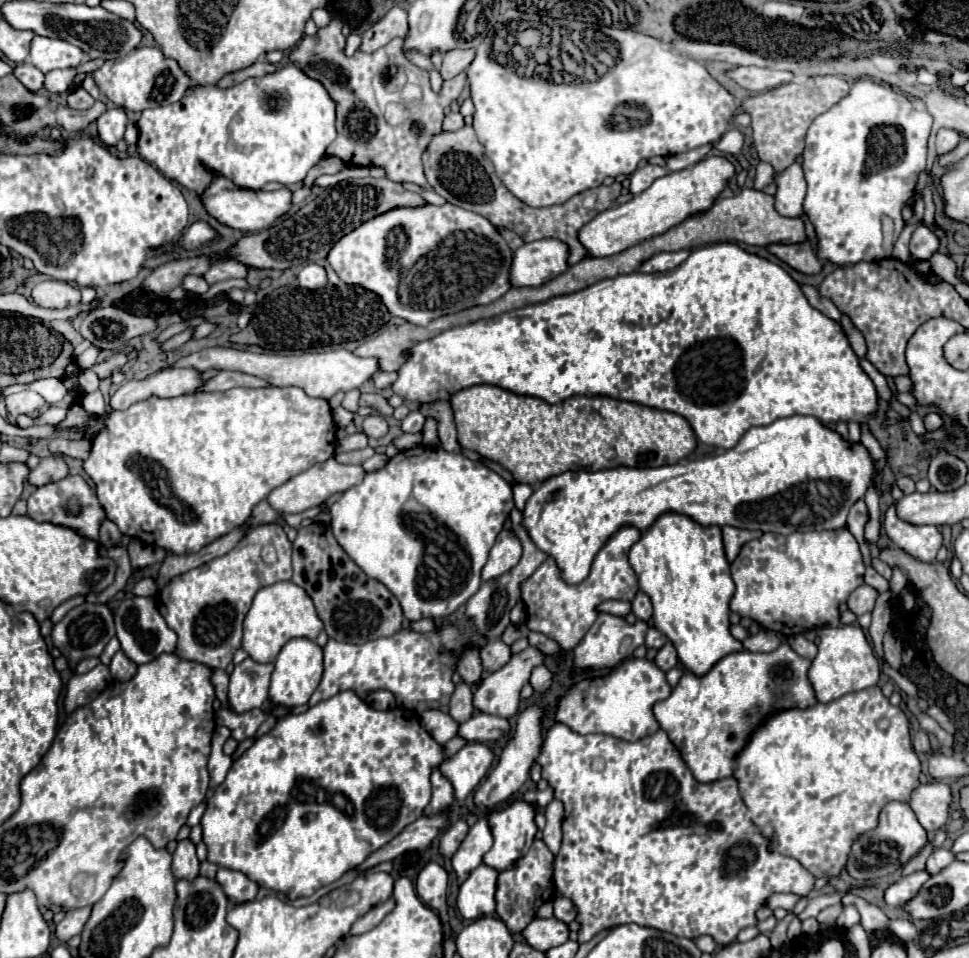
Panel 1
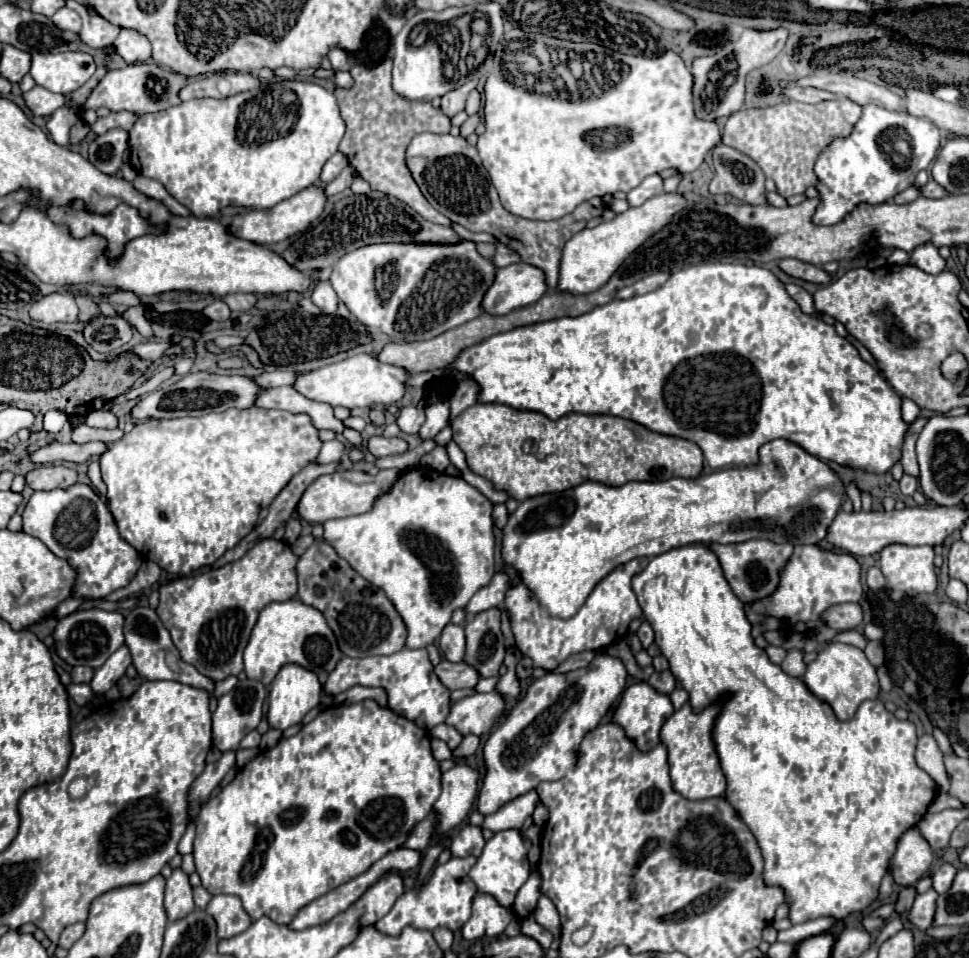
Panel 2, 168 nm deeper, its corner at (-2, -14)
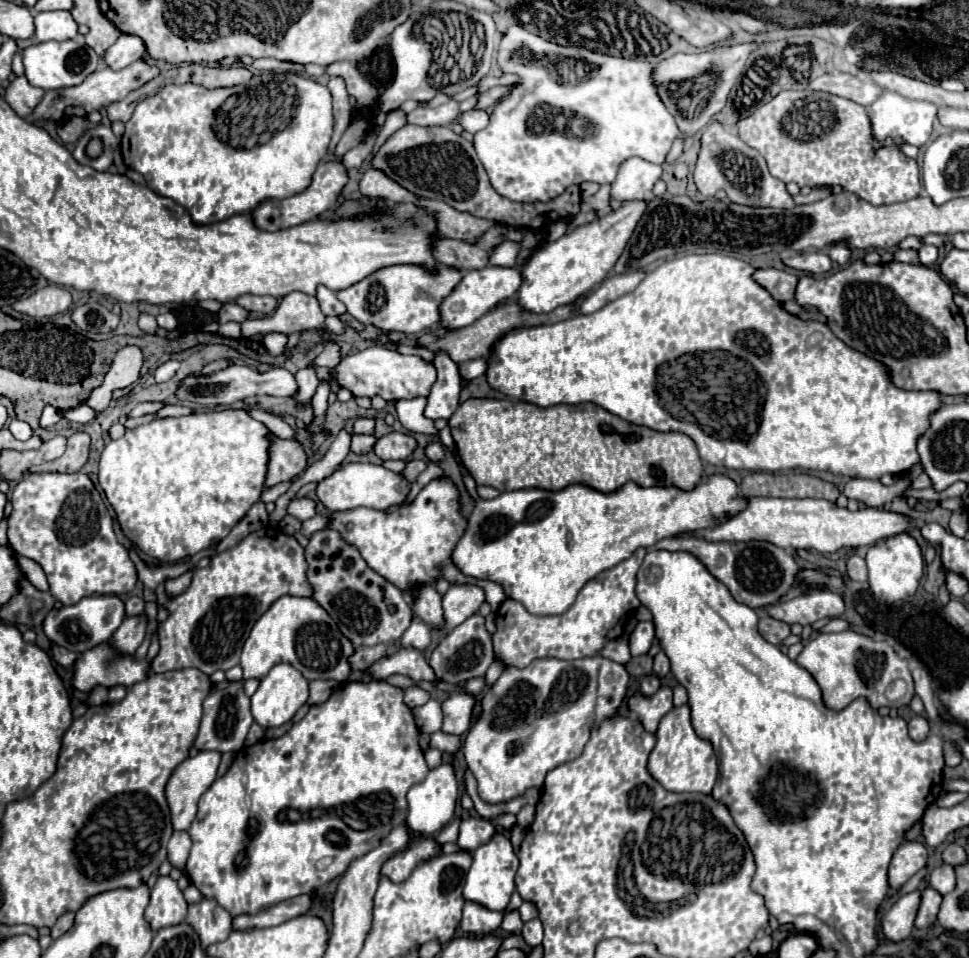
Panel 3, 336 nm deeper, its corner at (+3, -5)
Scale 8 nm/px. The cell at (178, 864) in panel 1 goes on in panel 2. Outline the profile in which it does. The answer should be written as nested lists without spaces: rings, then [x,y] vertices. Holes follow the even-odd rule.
[[[174,869],[172,875],[166,879],[164,909],[168,921],[178,921],[194,909],[192,887],[188,883],[188,875],[182,869]]]

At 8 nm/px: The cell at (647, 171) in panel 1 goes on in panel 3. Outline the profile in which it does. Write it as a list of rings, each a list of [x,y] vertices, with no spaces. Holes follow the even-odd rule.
[[[629,158],[621,164],[615,182],[611,184],[611,196],[619,202],[635,198],[651,198],[653,184],[661,178],[661,166],[645,162],[641,158]]]

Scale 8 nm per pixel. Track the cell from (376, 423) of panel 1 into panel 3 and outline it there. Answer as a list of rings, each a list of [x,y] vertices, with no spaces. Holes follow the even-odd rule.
[[[389,432],[377,438],[373,446],[373,452],[381,460],[407,460],[413,450],[415,450],[415,438],[403,432]]]

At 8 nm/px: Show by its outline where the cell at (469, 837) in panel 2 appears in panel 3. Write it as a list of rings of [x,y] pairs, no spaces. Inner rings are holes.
[[[463,818],[459,824],[459,836],[455,844],[463,850],[477,850],[477,846],[489,842],[489,838],[495,834],[495,828],[491,822],[483,818]]]

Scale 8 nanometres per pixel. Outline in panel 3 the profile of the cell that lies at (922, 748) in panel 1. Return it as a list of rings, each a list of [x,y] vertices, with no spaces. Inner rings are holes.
[[[915,716],[909,720],[909,736],[915,740],[915,742],[921,742],[929,736],[929,722],[927,718],[923,716]]]

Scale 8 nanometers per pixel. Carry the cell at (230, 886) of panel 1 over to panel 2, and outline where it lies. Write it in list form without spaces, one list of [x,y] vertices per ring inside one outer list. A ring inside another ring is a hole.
[[[214,895],[206,907],[206,913],[212,915],[216,921],[218,939],[230,939],[234,935],[240,935],[252,923],[250,915],[242,911],[242,903],[238,903],[234,895]]]

